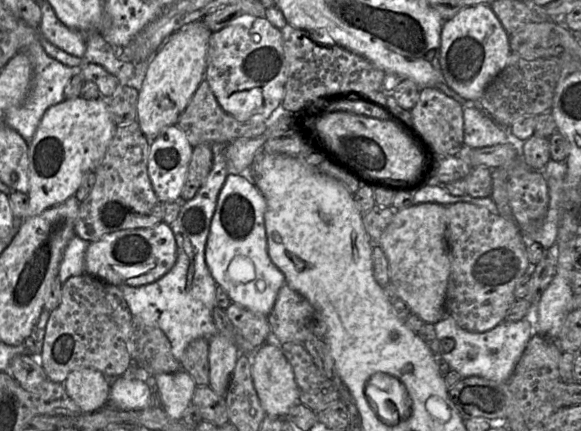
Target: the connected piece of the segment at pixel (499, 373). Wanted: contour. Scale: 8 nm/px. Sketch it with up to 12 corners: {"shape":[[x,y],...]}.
{"shape":[[445,315],[433,355],[462,378],[507,381],[533,335],[532,317],[470,332]]}

